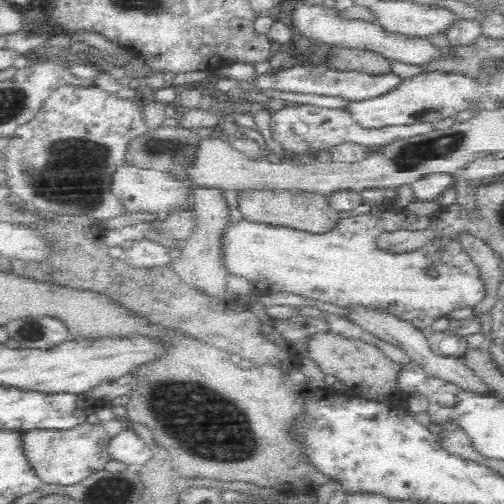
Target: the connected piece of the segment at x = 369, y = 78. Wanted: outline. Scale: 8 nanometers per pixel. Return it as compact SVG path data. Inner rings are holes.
M296 66L292 69L275 71L272 76L258 76L254 83L259 90L267 92L277 89L284 92L340 97L344 100L369 100L395 92L405 79L400 74L373 75L355 71L341 72L322 66Z

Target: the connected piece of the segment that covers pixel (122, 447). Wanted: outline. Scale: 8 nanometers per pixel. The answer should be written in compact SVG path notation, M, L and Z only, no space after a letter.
M122 429L109 440L107 453L111 460L139 467L151 457L152 449L136 432Z

